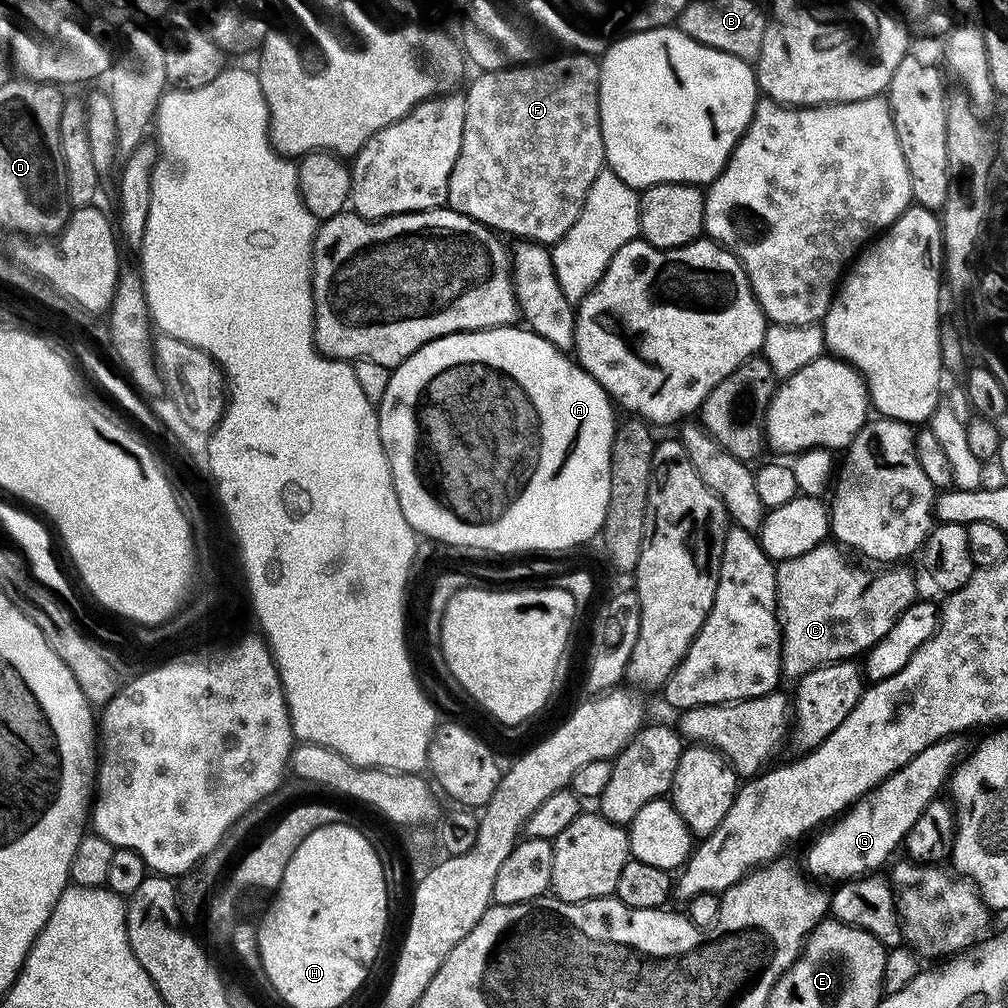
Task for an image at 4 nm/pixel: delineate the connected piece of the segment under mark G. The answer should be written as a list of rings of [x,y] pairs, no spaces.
[[[947,736],[934,742],[934,746],[926,746],[922,754],[910,758],[906,766],[887,776],[877,788],[861,796],[839,819],[829,823],[804,856],[803,867],[807,875],[812,878],[825,876],[828,880],[843,882],[875,873],[884,863],[887,865],[893,859],[892,851],[896,847],[899,849],[908,837],[910,826],[918,822],[918,814],[922,814],[929,802],[941,795],[940,787],[949,783],[956,765],[964,759],[966,747],[962,741],[960,736]]]

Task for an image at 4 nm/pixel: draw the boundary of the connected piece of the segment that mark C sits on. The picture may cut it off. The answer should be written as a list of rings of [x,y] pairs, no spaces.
[[[825,542],[814,546],[814,550],[806,554],[798,554],[798,558],[776,564],[776,603],[782,638],[780,671],[785,677],[799,678],[823,664],[837,664],[839,660],[863,657],[918,599],[916,580],[911,570],[904,568],[908,566],[888,566],[880,570],[877,576],[868,577],[866,573],[851,568],[844,561],[844,555],[843,547]]]

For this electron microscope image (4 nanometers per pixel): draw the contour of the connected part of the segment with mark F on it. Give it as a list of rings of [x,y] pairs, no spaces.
[[[569,51],[567,54],[556,54],[553,60],[549,58],[541,59],[539,62],[529,62],[519,66],[510,68],[500,68],[497,72],[479,73],[480,77],[469,83],[466,88],[466,127],[462,130],[462,150],[458,150],[458,162],[454,162],[454,174],[450,174],[450,190],[448,191],[447,207],[452,208],[456,212],[460,212],[463,216],[469,216],[472,220],[477,220],[480,224],[485,224],[486,227],[492,229],[497,234],[503,234],[505,237],[517,236],[515,239],[520,242],[531,242],[533,244],[542,244],[551,246],[558,243],[570,230],[570,226],[574,226],[574,222],[578,218],[578,214],[582,210],[582,206],[586,202],[586,194],[590,190],[590,186],[594,182],[594,178],[598,178],[600,172],[605,171],[606,161],[604,159],[604,143],[602,142],[602,126],[600,125],[600,62],[595,55],[587,52]]]

